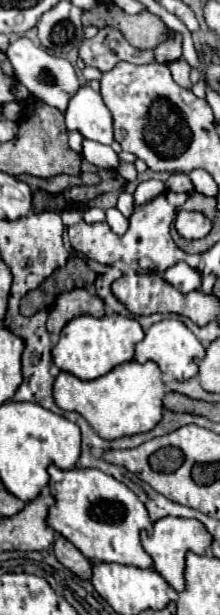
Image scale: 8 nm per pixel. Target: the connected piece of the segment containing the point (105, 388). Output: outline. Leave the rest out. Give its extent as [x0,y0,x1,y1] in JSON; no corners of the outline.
[53,360,165,440]

